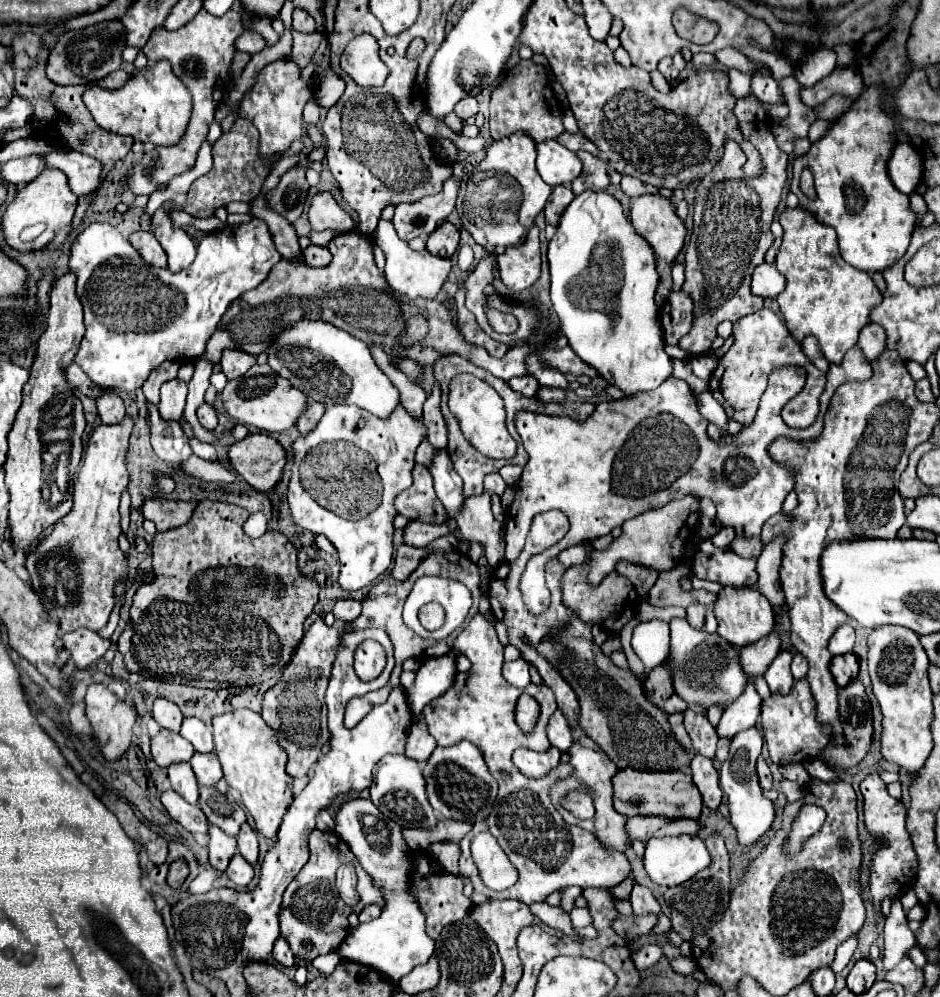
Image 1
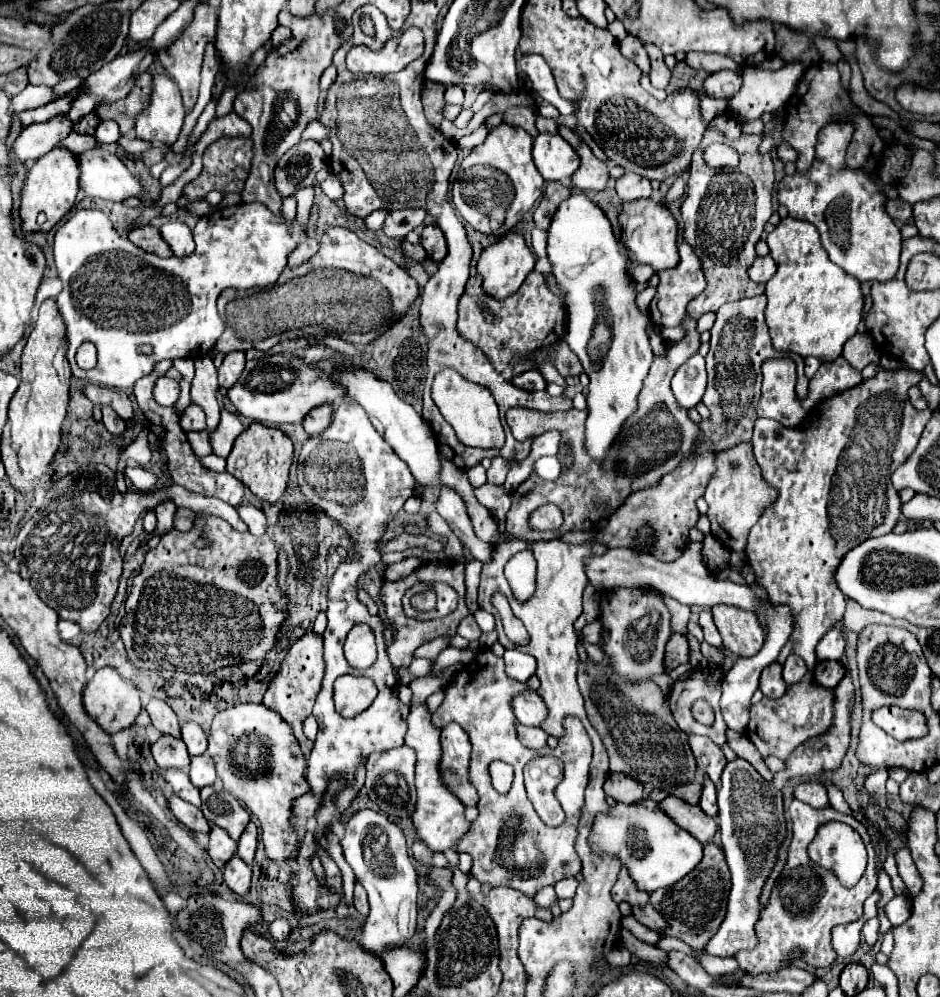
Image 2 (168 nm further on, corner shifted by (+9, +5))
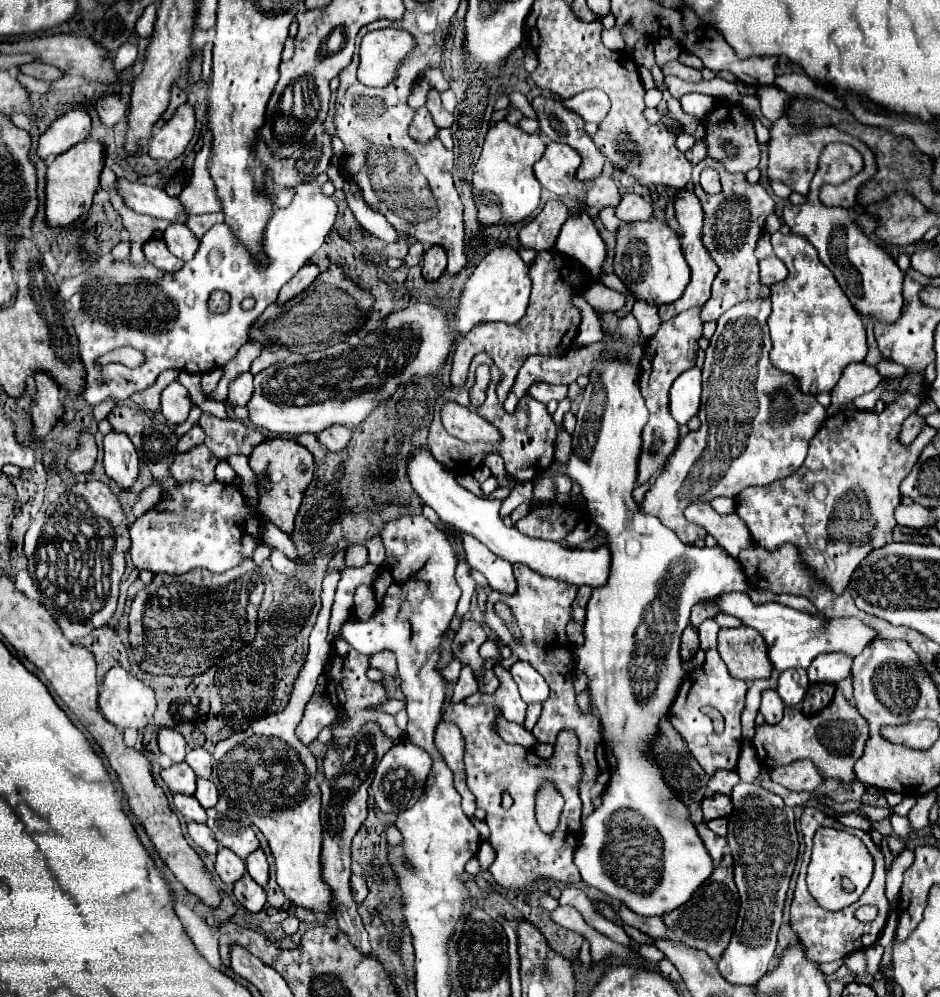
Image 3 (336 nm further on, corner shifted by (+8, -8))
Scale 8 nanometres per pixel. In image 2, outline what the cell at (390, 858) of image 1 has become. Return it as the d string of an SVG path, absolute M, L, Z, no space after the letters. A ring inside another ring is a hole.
M360 809L346 823L344 837L340 841L348 865L356 873L356 881L366 889L370 913L366 921L354 931L354 941L364 947L364 951L382 955L388 949L402 947L416 933L416 895L418 895L418 875L408 857L406 839L400 827L388 821L386 815L374 809Z

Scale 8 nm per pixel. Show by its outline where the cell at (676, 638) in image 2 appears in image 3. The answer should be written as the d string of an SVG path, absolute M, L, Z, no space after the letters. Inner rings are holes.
M691 624L685 628L683 638L681 638L681 658L683 660L691 660L693 654L699 650L699 636L697 636L697 628L693 628Z

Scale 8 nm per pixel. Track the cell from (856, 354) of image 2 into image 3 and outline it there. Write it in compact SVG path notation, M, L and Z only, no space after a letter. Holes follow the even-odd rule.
M851 364L851 366L847 366L841 380L837 382L837 386L831 392L833 406L839 408L843 404L853 402L857 396L875 390L881 380L883 380L883 376L869 364Z

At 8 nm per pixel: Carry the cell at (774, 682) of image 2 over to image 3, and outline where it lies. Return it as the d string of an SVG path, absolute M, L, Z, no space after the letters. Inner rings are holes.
M765 690L763 692L759 712L765 716L765 722L777 724L783 716L783 708L785 708L785 704L783 704L783 700L779 698L779 694L775 690Z

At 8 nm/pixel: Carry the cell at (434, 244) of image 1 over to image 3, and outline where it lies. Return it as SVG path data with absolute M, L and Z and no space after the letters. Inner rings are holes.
M433 246L423 256L423 278L437 280L447 268L447 256L441 246Z

